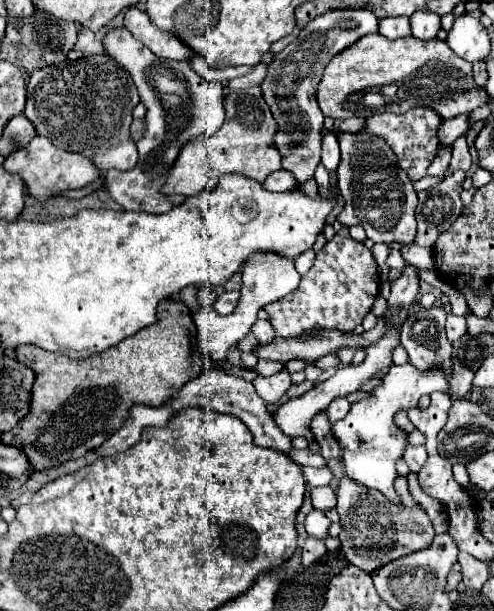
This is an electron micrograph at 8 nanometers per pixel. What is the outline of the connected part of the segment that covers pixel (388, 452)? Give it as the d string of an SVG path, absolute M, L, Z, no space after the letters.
M410 363L392 365L382 377L382 383L370 391L370 397L354 403L350 413L330 427L332 439L338 441L342 449L342 465L346 477L358 485L380 491L392 505L398 507L402 507L402 499L394 491L394 481L398 477L396 461L404 457L404 451L408 447L408 433L396 425L394 417L398 411L416 407L420 397L426 393L442 391L452 396L447 380L440 379L436 371L430 371L428 375L418 373L420 371L416 371Z

